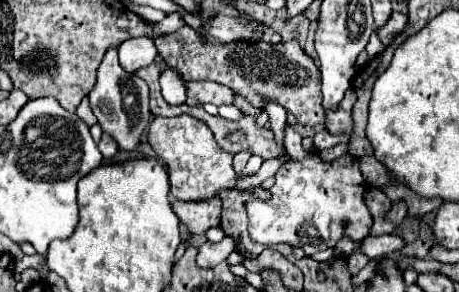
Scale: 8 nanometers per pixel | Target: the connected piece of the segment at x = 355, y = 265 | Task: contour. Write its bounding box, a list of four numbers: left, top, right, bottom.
[346,250,369,276]

